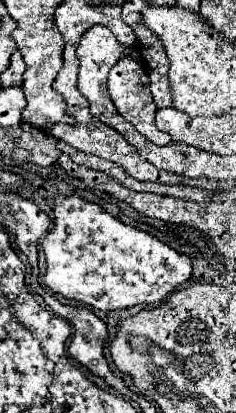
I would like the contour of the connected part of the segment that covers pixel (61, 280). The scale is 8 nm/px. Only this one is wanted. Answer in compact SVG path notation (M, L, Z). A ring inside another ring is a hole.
M79 196L53 208L53 228L43 240L47 272L43 284L55 294L99 310L159 304L191 276L191 260L147 232L127 226Z

